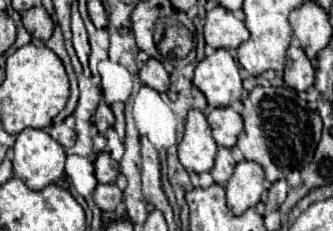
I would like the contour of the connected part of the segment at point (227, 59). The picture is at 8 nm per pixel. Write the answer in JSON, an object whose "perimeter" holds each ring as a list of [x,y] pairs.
{"perimeter":[[[217,49],[195,67],[193,85],[207,97],[209,107],[229,107],[241,97],[241,77],[227,49]]]}

